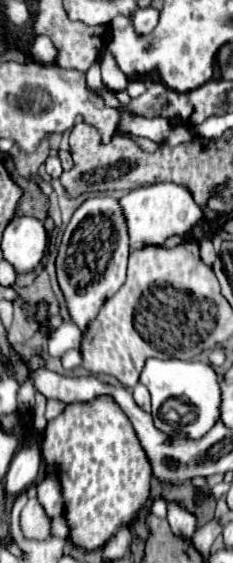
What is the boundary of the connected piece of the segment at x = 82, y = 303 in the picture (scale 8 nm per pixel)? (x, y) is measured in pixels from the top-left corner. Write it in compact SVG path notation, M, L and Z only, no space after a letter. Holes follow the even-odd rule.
M109 195L89 197L73 213L57 255L57 279L65 293L71 321L87 329L99 309L127 279L130 242L125 215L119 207L119 199ZM91 275L91 281L89 281Z

